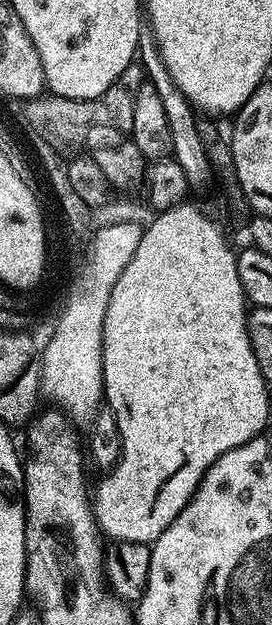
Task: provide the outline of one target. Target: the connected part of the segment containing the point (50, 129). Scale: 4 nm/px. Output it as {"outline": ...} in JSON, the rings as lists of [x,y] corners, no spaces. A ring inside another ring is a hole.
{"outline":[[[131,62],[129,68],[121,74],[113,85],[106,89],[100,98],[65,98],[55,95],[30,99],[24,106],[25,118],[34,135],[44,136],[52,145],[63,148],[65,144],[83,144],[90,134],[97,140],[105,132],[113,136],[117,133],[128,135],[133,128],[133,106],[136,92],[146,81],[143,66],[138,62]]]}

